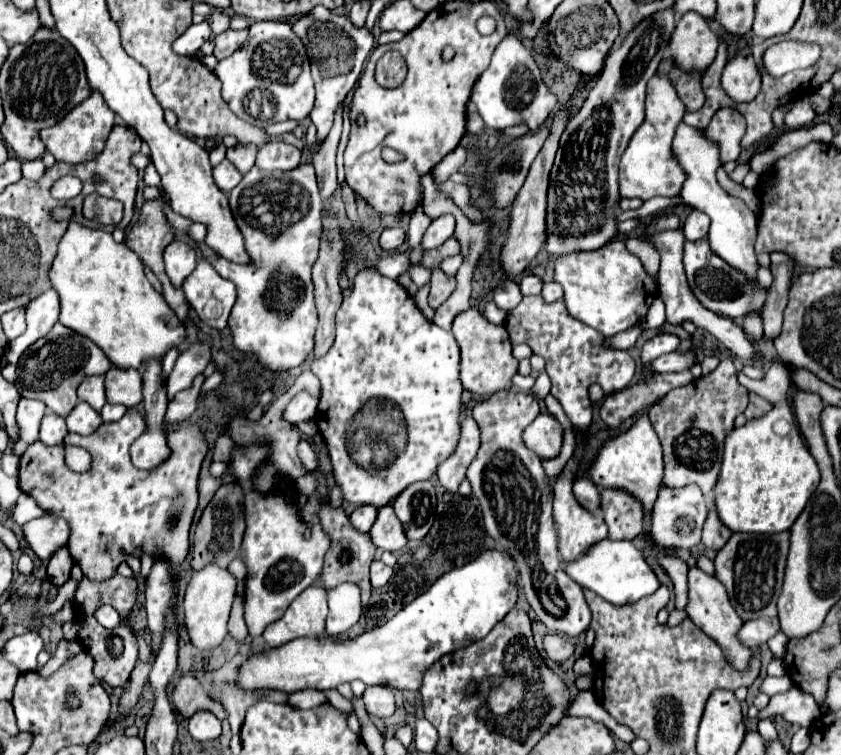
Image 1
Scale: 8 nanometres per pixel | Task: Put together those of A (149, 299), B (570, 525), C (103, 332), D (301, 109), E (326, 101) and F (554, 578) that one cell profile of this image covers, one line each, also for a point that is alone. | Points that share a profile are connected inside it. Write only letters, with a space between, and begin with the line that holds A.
A C
B
D
E
F

